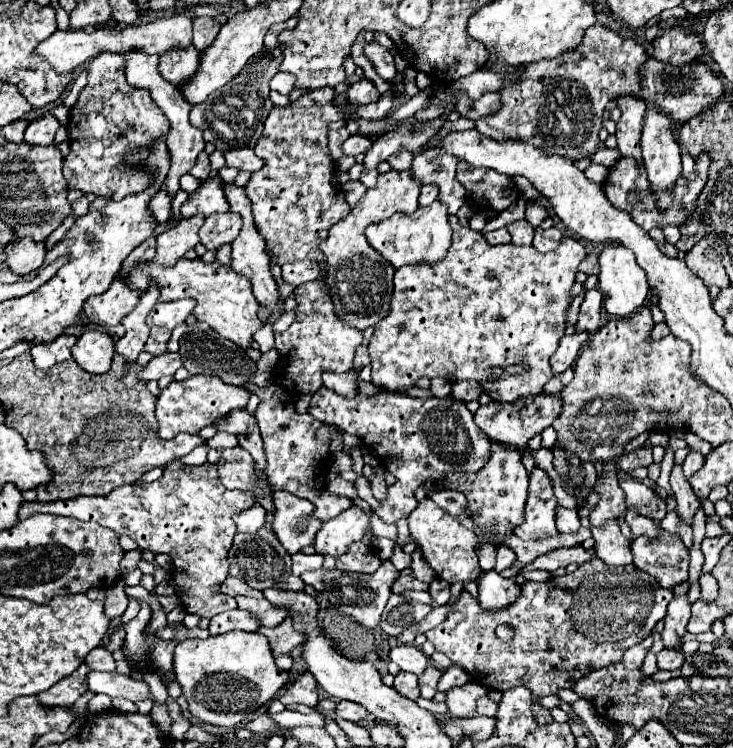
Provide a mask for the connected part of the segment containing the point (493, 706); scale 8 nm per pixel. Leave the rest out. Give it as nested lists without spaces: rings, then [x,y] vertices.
[[[488,696],[478,698],[478,714],[480,716],[496,716],[496,712],[498,712],[498,704],[492,698],[488,698]]]

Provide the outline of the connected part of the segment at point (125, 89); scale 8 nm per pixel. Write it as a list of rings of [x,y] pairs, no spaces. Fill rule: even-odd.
[[[98,54],[98,58],[94,58],[88,64],[88,84],[86,88],[80,92],[76,104],[70,108],[70,120],[68,120],[68,144],[70,144],[70,154],[64,160],[64,178],[68,182],[70,188],[78,188],[84,194],[92,192],[96,196],[108,196],[114,200],[120,200],[128,194],[134,194],[138,190],[144,190],[146,184],[146,176],[140,170],[134,170],[130,166],[126,166],[124,156],[130,148],[138,148],[138,146],[146,146],[150,142],[154,142],[156,138],[160,138],[160,134],[164,136],[168,132],[168,120],[164,116],[164,112],[154,104],[154,100],[150,98],[148,90],[142,88],[134,88],[126,82],[124,76],[124,58],[120,54]],[[142,174],[142,184],[136,184],[136,176]]]

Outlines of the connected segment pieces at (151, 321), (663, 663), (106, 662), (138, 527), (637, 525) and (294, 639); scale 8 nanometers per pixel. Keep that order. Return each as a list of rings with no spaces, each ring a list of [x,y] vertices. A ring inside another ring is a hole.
[[[182,298],[174,302],[158,302],[154,310],[148,314],[148,326],[160,326],[174,330],[178,324],[184,324],[186,318],[192,314],[196,302],[194,298]]]
[[[666,648],[662,652],[658,652],[656,658],[658,658],[658,668],[660,670],[680,670],[680,666],[684,662],[684,656],[680,652],[666,650]]]
[[[102,646],[94,648],[92,652],[88,652],[88,656],[86,656],[84,662],[92,670],[108,670],[108,672],[112,672],[116,668],[112,654],[106,648],[102,648]]]
[[[172,462],[164,468],[162,477],[156,482],[142,486],[122,486],[106,496],[72,498],[66,502],[22,502],[18,520],[26,520],[38,512],[70,516],[82,522],[96,522],[114,530],[116,534],[126,534],[136,540],[140,548],[146,548],[154,554],[170,554],[176,566],[176,594],[186,612],[212,618],[220,612],[236,608],[236,600],[222,594],[220,584],[228,578],[226,552],[230,550],[236,534],[233,516],[254,503],[254,498],[246,492],[226,490],[216,474],[214,464],[206,462],[202,466],[189,466]]]
[[[628,510],[626,516],[624,516],[624,520],[628,522],[628,526],[630,526],[630,530],[632,530],[632,540],[638,538],[638,536],[642,536],[642,534],[646,534],[648,538],[658,536],[656,524],[654,524],[650,518],[646,518],[646,516],[642,516],[642,514],[634,512],[634,510]]]
[[[286,618],[286,620],[284,620],[280,626],[276,626],[276,628],[262,628],[262,630],[258,630],[258,632],[268,638],[274,656],[290,654],[292,648],[296,648],[298,644],[304,642],[304,636],[292,628],[292,620],[290,620],[290,618]]]

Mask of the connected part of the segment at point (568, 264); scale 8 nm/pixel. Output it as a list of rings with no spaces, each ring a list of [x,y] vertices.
[[[450,216],[450,226],[454,234],[444,260],[430,266],[402,266],[394,274],[390,314],[374,328],[368,344],[372,384],[392,392],[404,392],[424,376],[452,376],[452,382],[464,378],[488,382],[492,366],[528,366],[516,376],[504,374],[498,382],[494,382],[492,400],[516,402],[518,398],[542,394],[544,384],[554,376],[548,360],[556,352],[558,340],[566,328],[566,310],[570,306],[568,290],[574,284],[580,262],[586,258],[584,246],[566,236],[556,250],[542,254],[532,246],[490,246],[480,232],[462,228],[456,216]]]

